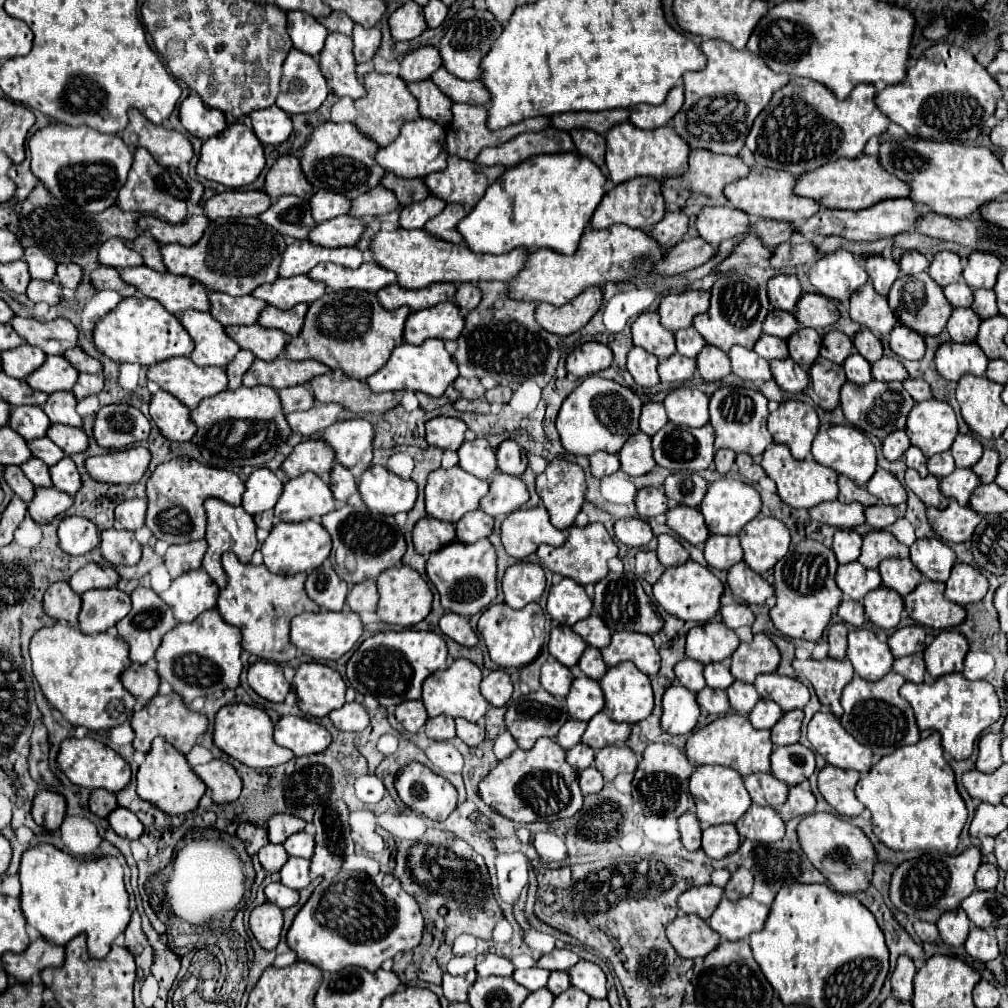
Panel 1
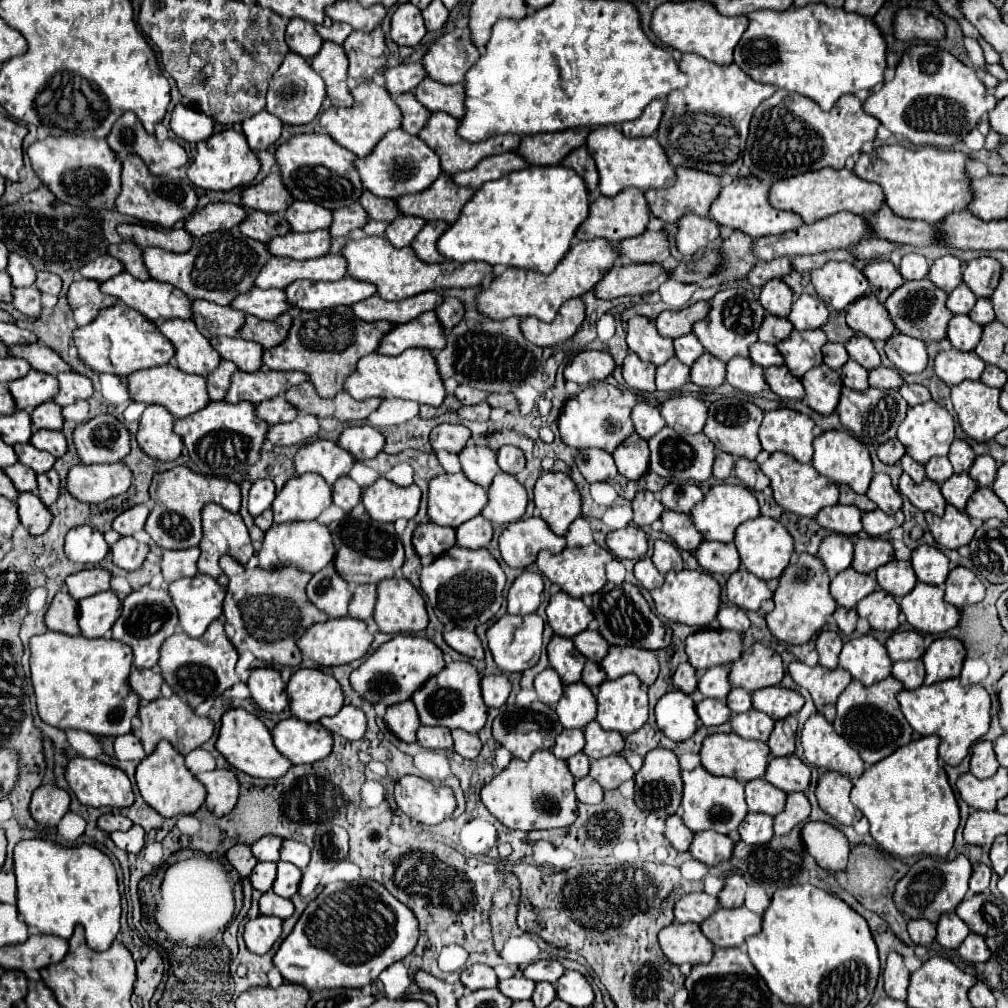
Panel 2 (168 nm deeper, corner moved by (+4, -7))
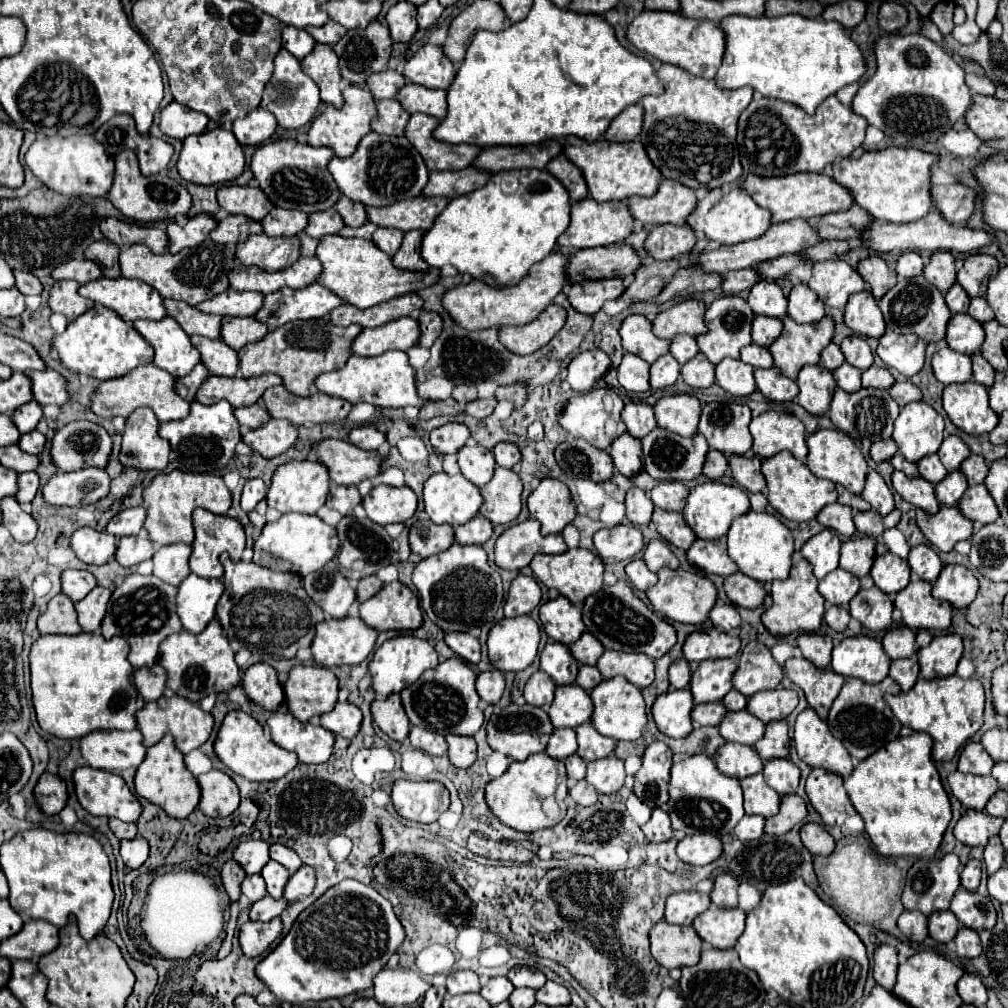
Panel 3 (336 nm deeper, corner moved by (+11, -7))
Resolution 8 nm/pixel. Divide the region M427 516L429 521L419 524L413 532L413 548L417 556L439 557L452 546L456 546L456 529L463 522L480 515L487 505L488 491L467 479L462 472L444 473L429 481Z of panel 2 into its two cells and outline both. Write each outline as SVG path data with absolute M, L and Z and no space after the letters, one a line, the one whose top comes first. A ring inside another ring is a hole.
M462 472L434 476L428 485L427 516L430 522L434 522L438 526L449 526L457 529L463 522L480 515L481 510L489 501L488 491L475 482L471 482Z
M430 521L419 524L413 532L412 544L417 556L439 557L456 546L456 529Z

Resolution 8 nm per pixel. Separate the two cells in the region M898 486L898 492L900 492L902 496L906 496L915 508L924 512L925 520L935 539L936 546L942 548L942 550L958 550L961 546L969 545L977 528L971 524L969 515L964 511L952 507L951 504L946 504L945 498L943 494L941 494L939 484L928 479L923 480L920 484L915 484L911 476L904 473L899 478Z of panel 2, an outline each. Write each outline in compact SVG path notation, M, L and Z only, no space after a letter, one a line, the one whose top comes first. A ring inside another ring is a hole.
M904 473L899 478L898 486L898 492L902 496L906 496L915 508L924 513L943 516L947 504L943 494L941 494L939 484L928 479L923 480L920 484L915 484L911 476Z
M947 504L943 516L933 513L924 513L924 516L936 546L942 550L958 550L961 546L969 545L977 530L971 524L969 515L951 504Z

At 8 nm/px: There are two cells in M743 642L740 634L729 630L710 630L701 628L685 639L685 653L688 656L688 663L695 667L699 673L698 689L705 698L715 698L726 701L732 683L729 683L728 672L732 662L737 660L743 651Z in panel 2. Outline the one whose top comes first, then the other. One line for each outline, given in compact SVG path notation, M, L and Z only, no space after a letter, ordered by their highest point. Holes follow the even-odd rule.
M701 628L685 639L688 663L699 673L711 666L730 666L743 651L740 634L729 630Z
M711 666L699 674L698 689L705 698L726 701L732 683L729 683L729 666Z

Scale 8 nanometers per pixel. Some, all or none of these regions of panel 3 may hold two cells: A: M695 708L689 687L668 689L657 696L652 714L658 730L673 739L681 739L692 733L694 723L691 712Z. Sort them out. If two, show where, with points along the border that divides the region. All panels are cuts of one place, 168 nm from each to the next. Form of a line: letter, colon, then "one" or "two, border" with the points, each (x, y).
A: one

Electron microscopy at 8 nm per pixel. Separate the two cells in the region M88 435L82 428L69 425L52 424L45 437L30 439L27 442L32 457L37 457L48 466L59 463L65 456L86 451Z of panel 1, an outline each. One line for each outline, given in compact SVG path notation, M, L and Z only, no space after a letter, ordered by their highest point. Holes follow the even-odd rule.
M62 424L50 425L46 434L46 437L49 437L55 445L64 451L65 456L86 451L88 448L87 436L82 428Z
M46 436L30 439L27 442L27 446L31 450L32 457L37 457L37 459L40 459L40 461L43 461L48 466L59 463L65 457L64 451Z

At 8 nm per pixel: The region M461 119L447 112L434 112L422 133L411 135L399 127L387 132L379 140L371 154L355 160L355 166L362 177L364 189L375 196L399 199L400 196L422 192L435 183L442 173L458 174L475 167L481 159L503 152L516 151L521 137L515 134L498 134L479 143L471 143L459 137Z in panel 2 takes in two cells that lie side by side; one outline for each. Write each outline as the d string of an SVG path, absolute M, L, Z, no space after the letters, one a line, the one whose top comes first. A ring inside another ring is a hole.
M434 112L427 125L423 127L422 133L418 134L419 138L439 155L442 173L454 175L458 172L466 172L487 156L516 151L519 148L521 137L515 134L498 134L487 138L487 140L481 140L479 143L471 143L464 140L463 137L459 137L458 129L460 125L461 119L454 118L447 112Z
M401 127L387 132L371 154L357 158L354 163L362 177L364 189L373 192L375 196L391 199L422 192L431 187L442 174L439 155L418 135L411 135Z

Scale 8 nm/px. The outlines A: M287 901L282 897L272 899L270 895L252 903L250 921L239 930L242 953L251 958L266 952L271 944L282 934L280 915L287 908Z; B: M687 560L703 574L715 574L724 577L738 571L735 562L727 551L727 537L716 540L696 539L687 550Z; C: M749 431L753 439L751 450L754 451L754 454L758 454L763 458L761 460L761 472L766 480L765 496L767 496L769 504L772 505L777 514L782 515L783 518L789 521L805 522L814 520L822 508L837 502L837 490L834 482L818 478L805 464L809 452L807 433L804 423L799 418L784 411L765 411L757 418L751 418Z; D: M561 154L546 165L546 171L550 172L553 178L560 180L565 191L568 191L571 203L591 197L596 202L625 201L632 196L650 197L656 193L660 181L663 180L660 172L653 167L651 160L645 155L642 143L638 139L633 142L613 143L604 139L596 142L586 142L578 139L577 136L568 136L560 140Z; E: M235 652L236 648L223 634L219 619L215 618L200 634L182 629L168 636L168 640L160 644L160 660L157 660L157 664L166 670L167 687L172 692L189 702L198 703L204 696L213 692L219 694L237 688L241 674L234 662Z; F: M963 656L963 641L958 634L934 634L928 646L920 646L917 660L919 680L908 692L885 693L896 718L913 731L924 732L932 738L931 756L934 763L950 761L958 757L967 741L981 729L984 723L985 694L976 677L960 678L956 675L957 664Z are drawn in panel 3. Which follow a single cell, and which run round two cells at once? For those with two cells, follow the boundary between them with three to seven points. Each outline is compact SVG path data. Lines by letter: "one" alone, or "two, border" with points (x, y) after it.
A: two, border (279, 917), (276, 916), (268, 921), (250, 921)
B: one
C: two, border (763, 459), (778, 451), (788, 450), (804, 463)
D: two, border (560, 154), (579, 169), (589, 196)
E: one
F: two, border (955, 674), (951, 673), (943, 677), (919, 677)

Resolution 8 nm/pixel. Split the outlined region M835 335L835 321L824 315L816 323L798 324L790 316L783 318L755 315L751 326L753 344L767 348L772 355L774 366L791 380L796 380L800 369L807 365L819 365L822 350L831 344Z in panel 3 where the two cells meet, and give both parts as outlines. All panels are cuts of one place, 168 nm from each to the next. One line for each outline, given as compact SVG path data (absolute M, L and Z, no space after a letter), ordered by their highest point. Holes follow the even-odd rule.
M755 315L751 326L753 344L769 348L783 330L783 319L770 316Z
M824 315L816 323L798 324L790 316L783 318L783 330L780 337L776 338L768 348L774 366L791 380L796 380L800 369L807 365L819 365L822 350L831 344L835 335L835 321L831 316Z

